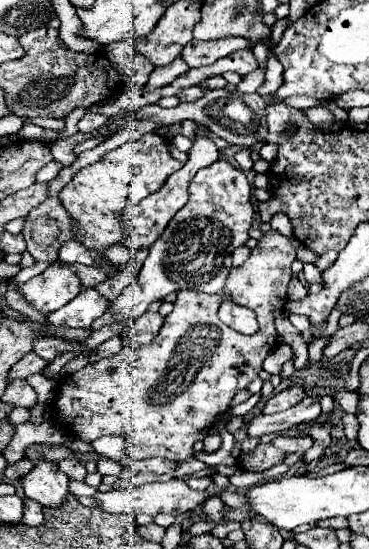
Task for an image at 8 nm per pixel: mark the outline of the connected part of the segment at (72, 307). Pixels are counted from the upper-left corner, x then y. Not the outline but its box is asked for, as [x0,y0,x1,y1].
[47,288,109,328]

